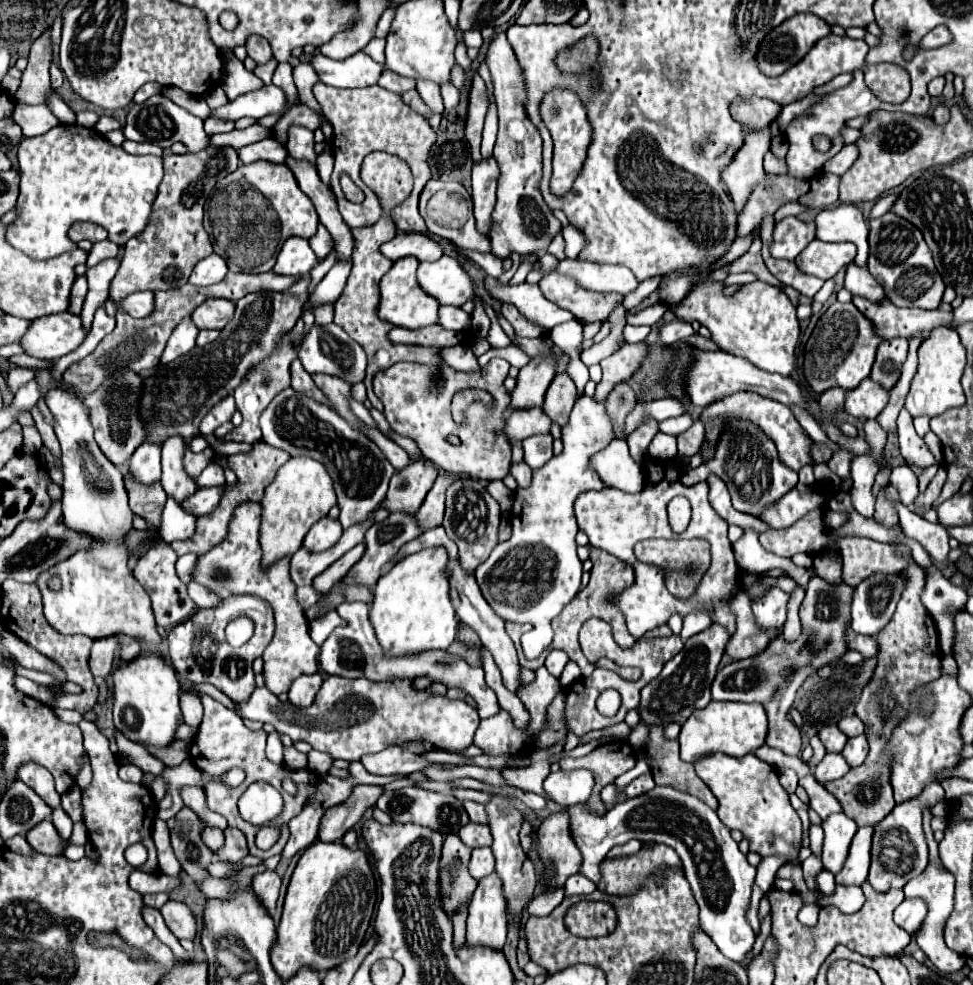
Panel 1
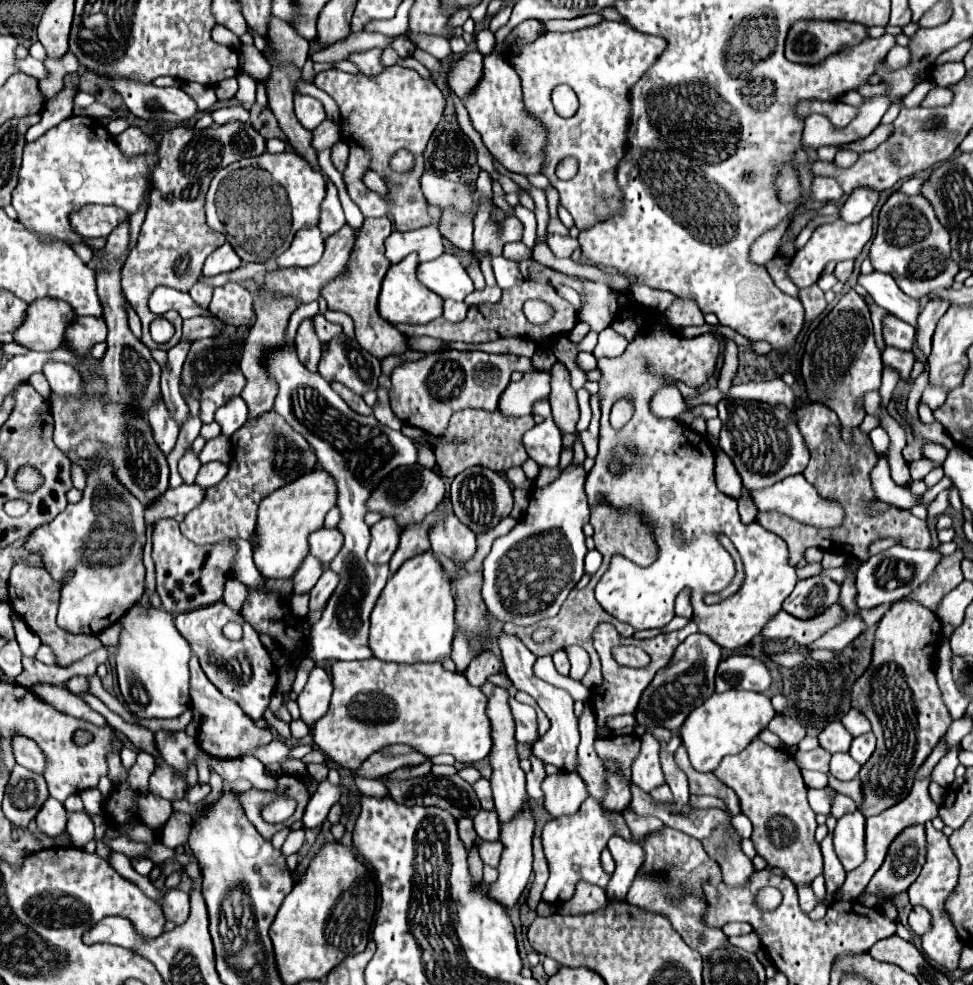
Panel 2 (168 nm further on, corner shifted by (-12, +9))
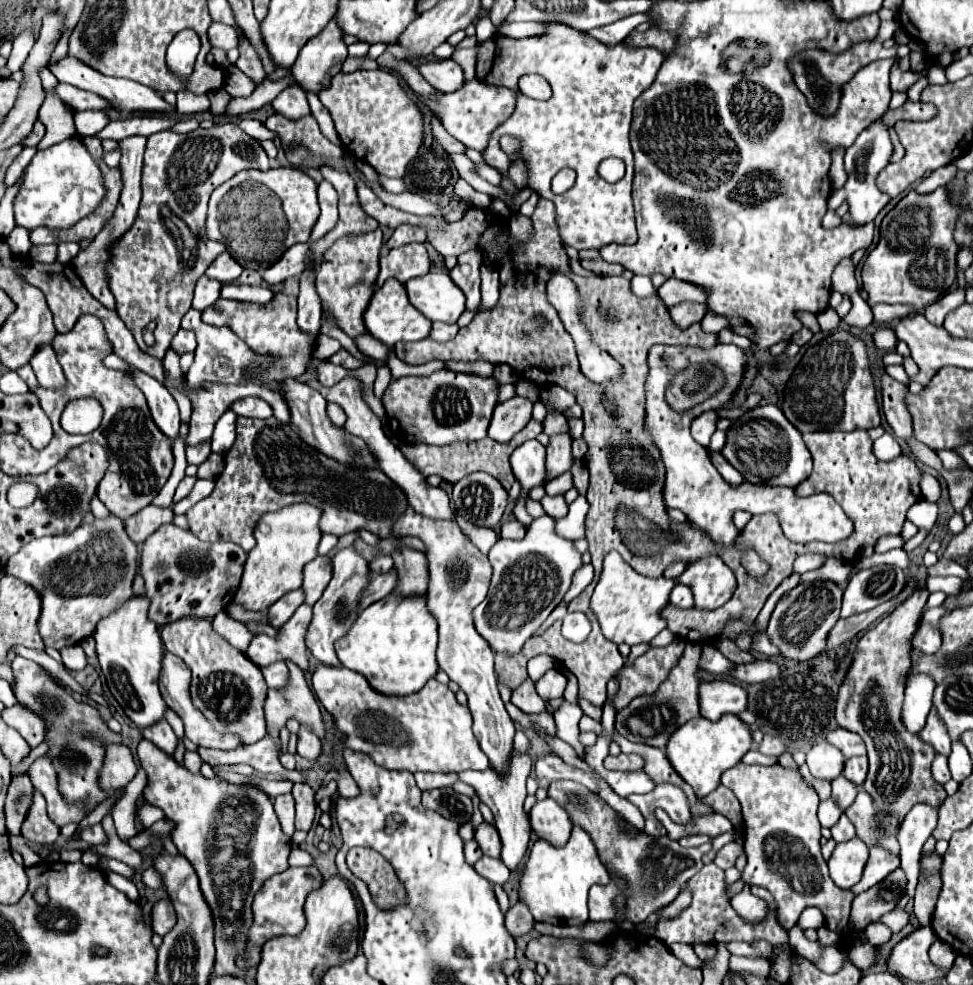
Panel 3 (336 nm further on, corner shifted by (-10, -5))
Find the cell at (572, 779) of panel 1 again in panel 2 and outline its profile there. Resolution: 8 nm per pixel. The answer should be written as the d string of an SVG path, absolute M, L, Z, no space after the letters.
M557 772L547 776L541 784L545 794L545 810L553 816L571 816L579 810L583 800L587 798L587 786L577 774Z

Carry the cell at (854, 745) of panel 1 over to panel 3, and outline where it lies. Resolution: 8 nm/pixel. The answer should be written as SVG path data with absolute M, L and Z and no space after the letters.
M853 756L853 758L845 760L843 776L855 784L863 784L865 776L867 776L867 756Z

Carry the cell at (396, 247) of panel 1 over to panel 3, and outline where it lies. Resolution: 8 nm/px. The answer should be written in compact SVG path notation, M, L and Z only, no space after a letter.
M413 242L387 250L387 254L381 256L381 272L377 278L377 286L381 286L387 278L397 278L405 284L409 278L427 274L429 268L431 260L425 250L425 244Z

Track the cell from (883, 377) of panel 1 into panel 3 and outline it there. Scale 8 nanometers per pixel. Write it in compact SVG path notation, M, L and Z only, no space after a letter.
M877 326L875 328L875 332L873 332L873 342L875 342L875 346L879 348L879 350L883 350L883 352L893 352L895 348L897 348L897 336L895 336L895 332L891 330L891 328L887 328L887 326Z

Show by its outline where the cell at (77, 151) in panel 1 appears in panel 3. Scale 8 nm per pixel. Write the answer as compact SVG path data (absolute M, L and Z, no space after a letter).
M79 136L67 138L45 150L39 150L29 166L23 170L21 188L13 200L13 212L17 226L35 230L39 226L51 230L65 230L77 224L81 218L93 214L107 196L103 174L99 164L87 152Z

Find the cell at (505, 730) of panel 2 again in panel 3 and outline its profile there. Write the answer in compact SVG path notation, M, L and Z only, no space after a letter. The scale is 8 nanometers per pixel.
M407 508L407 512L397 520L397 526L393 530L397 536L419 536L427 546L427 560L431 574L427 590L427 606L439 622L439 648L437 648L439 668L447 672L449 678L457 682L461 690L467 694L467 706L473 714L473 732L481 744L481 750L489 758L489 766L497 774L507 776L513 754L515 724L499 696L495 662L493 662L495 652L489 646L489 642L475 630L473 624L473 608L485 600L489 590L493 572L489 560L467 540L467 536L463 536L457 524L429 522L411 508Z

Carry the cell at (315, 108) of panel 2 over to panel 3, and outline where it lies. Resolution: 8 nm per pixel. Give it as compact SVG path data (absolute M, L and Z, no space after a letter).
M291 86L287 90L283 90L273 102L271 106L275 108L277 114L289 118L289 120L299 120L307 114L311 114L307 98L305 98L305 90L301 86Z

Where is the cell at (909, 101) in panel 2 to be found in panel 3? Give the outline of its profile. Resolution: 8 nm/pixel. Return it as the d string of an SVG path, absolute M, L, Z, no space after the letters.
M933 64L933 66L927 70L927 78L929 78L929 86L945 84L945 82L947 82L947 78L945 78L945 68L939 66L939 64Z

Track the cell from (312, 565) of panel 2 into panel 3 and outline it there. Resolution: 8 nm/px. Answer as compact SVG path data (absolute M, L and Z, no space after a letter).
M297 588L289 594L285 594L285 598L281 598L277 604L273 604L267 614L269 614L269 622L273 628L281 628L291 616L293 612L305 602L305 592L303 588Z

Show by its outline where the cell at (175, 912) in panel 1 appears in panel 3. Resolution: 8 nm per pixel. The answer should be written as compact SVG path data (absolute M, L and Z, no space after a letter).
M159 900L151 912L151 926L159 936L165 936L177 924L177 912L169 900Z

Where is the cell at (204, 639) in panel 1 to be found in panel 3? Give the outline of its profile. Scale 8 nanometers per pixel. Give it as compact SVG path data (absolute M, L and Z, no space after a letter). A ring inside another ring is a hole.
M183 618L161 628L161 638L167 652L177 654L193 672L191 698L203 710L203 714L223 734L241 736L243 744L255 744L265 736L265 698L267 684L261 670L237 648L233 648L223 636L213 634L211 620L205 618ZM211 682L211 698L203 700L203 690Z

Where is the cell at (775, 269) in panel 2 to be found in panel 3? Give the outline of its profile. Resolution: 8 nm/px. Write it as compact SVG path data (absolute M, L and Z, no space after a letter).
M798 312L797 314L803 326L809 328L813 332L813 334L816 334L821 330L817 322L816 315L808 312Z

